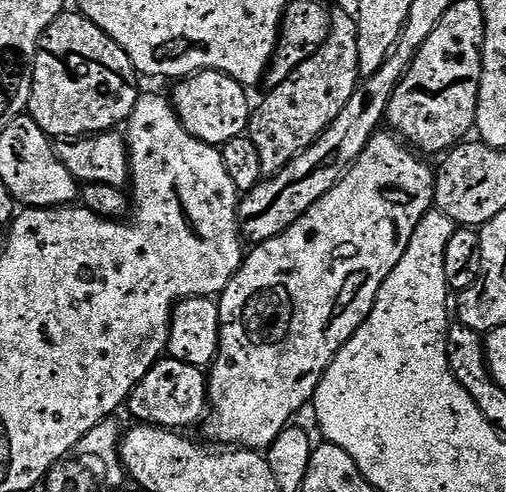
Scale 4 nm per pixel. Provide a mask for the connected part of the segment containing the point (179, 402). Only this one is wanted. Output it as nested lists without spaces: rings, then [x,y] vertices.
[[[163,356],[143,376],[128,399],[128,410],[139,423],[163,428],[194,426],[203,421],[208,410],[208,378],[203,367],[184,364],[180,360]]]

